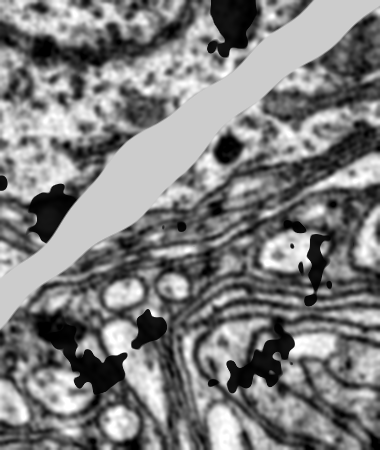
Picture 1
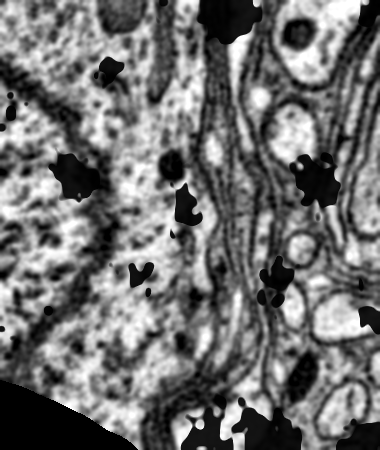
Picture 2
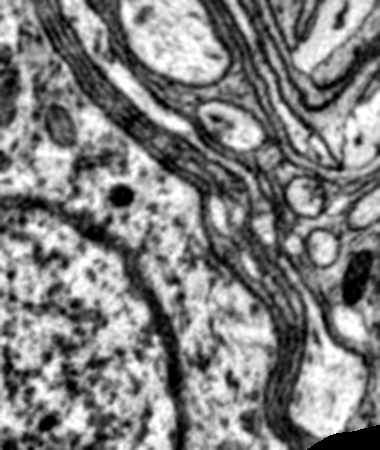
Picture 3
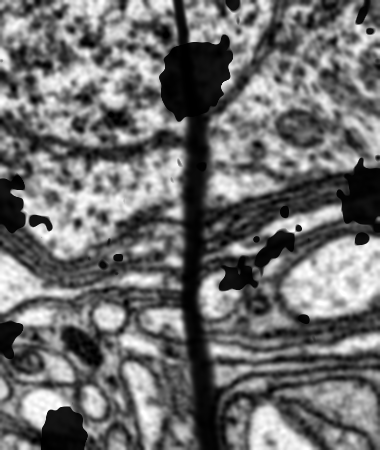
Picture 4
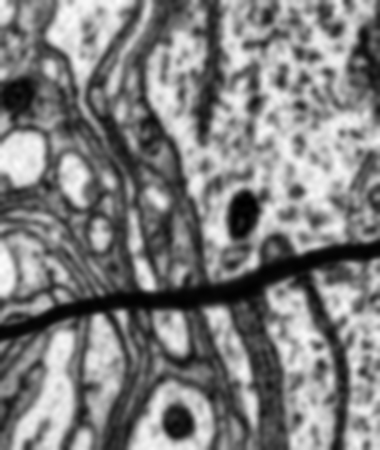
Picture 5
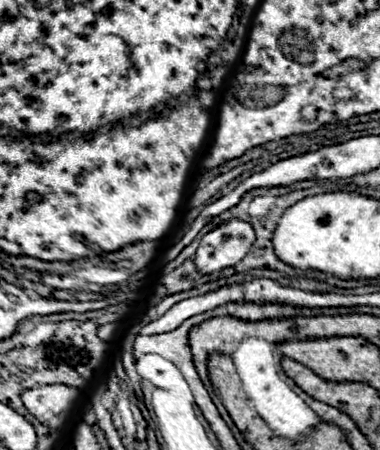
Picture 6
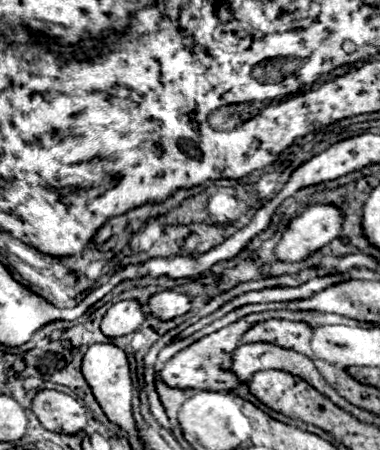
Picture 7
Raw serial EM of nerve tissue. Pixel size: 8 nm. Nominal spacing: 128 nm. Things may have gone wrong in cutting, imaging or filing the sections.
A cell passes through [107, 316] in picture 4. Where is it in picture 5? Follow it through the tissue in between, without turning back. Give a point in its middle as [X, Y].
[77, 186]

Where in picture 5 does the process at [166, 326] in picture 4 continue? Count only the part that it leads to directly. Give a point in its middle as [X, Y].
[99, 231]

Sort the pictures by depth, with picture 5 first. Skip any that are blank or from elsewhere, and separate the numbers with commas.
5, 7, 1, 2, 6, 3, 4

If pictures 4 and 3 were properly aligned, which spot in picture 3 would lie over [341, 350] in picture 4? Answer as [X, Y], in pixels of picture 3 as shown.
[255, 19]

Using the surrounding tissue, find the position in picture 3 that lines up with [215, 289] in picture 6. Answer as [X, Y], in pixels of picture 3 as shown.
[267, 118]

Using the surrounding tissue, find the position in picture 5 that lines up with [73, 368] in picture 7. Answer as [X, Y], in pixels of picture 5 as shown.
[17, 120]

